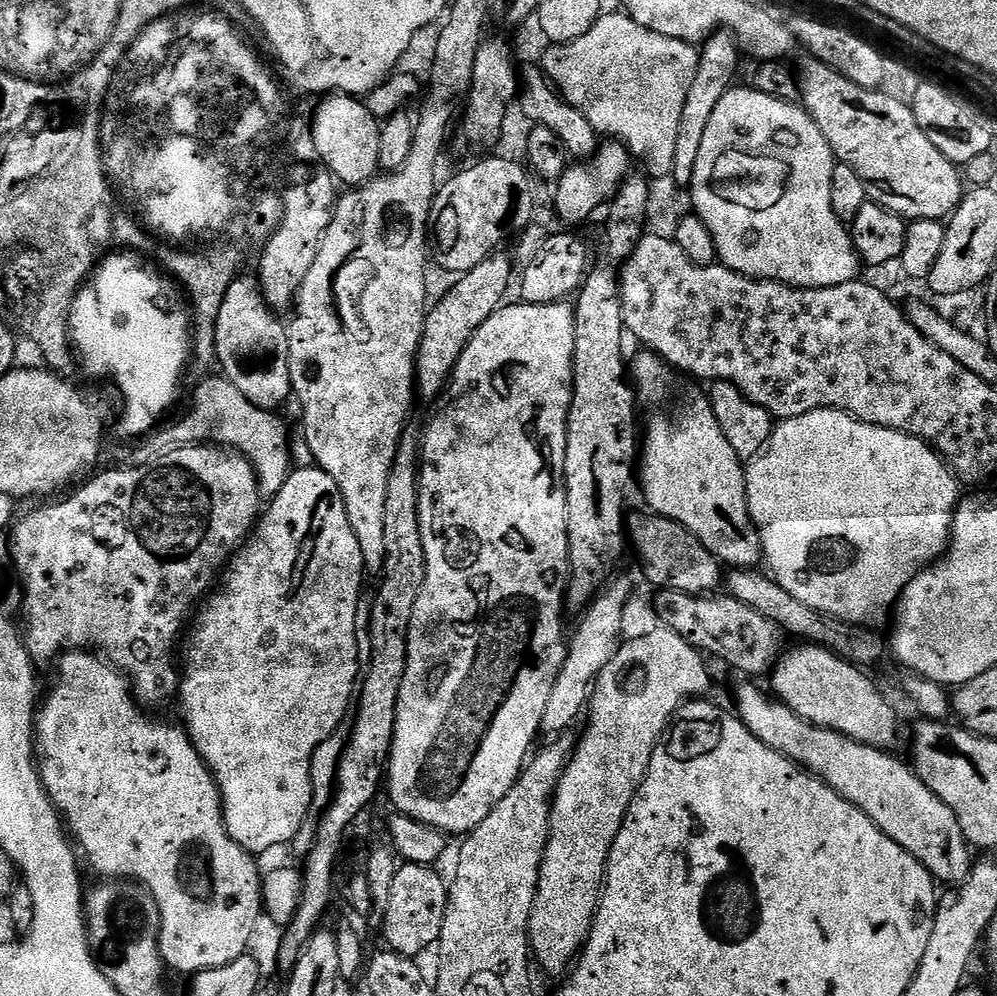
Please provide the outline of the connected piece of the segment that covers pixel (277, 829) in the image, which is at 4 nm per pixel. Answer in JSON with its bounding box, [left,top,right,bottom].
[178,467,366,854]

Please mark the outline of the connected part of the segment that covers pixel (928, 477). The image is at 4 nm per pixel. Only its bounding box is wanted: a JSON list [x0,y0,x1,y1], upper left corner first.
[744,408,958,629]

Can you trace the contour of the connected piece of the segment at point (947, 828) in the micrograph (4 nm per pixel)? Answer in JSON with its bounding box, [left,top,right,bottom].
[734,683,974,886]

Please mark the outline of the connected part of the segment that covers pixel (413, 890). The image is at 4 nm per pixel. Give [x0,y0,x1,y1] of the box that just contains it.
[382,863,449,957]

